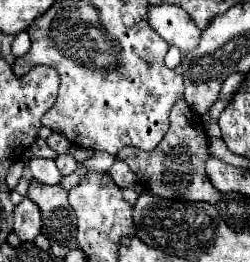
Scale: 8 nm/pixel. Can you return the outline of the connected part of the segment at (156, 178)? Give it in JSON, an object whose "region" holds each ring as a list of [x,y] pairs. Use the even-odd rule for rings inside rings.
{"region":[[[181,98],[173,110],[171,110],[171,126],[163,138],[163,142],[159,142],[159,146],[151,152],[143,152],[139,148],[123,148],[119,150],[117,158],[123,160],[139,178],[139,182],[153,194],[167,198],[167,200],[185,200],[185,202],[209,202],[209,204],[217,204],[223,196],[219,190],[215,190],[215,186],[211,184],[211,180],[207,178],[207,170],[205,170],[205,162],[209,158],[209,150],[207,150],[207,136],[205,136],[205,128],[201,124],[201,116],[195,114],[187,102]]]}

